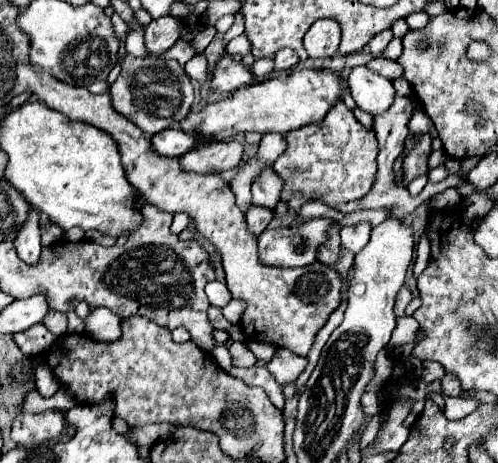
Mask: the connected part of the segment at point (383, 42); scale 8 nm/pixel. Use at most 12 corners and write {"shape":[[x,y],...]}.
{"shape":[[390,29],[368,43],[370,53],[380,57],[394,37]]}

